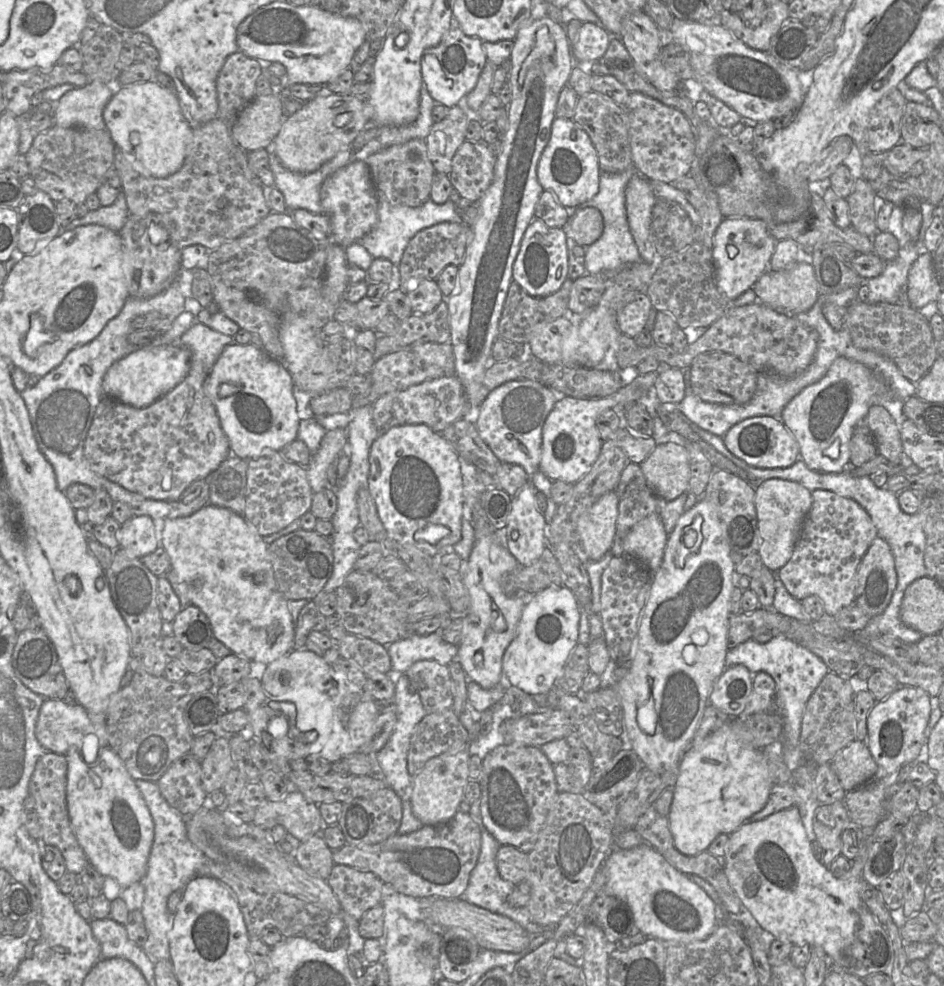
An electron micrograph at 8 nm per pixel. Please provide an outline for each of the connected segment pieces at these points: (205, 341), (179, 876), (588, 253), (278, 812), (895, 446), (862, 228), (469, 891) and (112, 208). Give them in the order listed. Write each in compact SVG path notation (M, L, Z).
M195 322L180 340L191 349L190 369L170 392L146 407L123 404L104 396L94 414L84 444L84 456L91 470L123 488L146 498L175 502L195 480L206 479L230 454L229 441L223 432L217 410L204 390L204 381L225 346L235 343L233 337Z
M135 780L154 822L152 843L147 872L140 883L144 887L144 900L141 913L147 931L143 951L153 961L170 958L169 932L173 926L173 915L168 911L167 901L175 891L182 891L193 878L209 876L208 858L188 839L185 817L173 809L162 796L156 782Z
M635 169L617 174L602 172L598 193L583 205L597 208L601 212L604 221L604 231L601 237L589 247L584 247L584 267L591 275L615 273L624 267L642 261L630 231L626 210L626 187L636 173L638 172Z
M291 790L280 800L265 800L256 808L252 823L261 828L280 824L298 841L320 835L324 823L314 802Z
M882 405L870 407L866 423L875 438L878 453L894 464L902 463L902 441L900 428Z
M863 178L855 180L853 192L846 201L849 205L851 227L865 236L874 237L878 232L876 213L886 201L881 200Z
M481 827L481 848L478 856L476 866L472 870L468 882L468 886L464 891L461 898L467 902L489 910L490 912L497 913L503 916L507 916L513 921L520 924L527 933L532 937L540 934L553 927L543 927L535 923L525 907L513 907L507 902L508 895L512 892L514 884L504 880L497 869L496 855L501 844L483 827Z
M121 190L114 203L89 211L85 216L78 217L69 225L62 227L61 231L71 230L81 225L98 224L119 232L126 222L127 215L128 206L126 197Z

